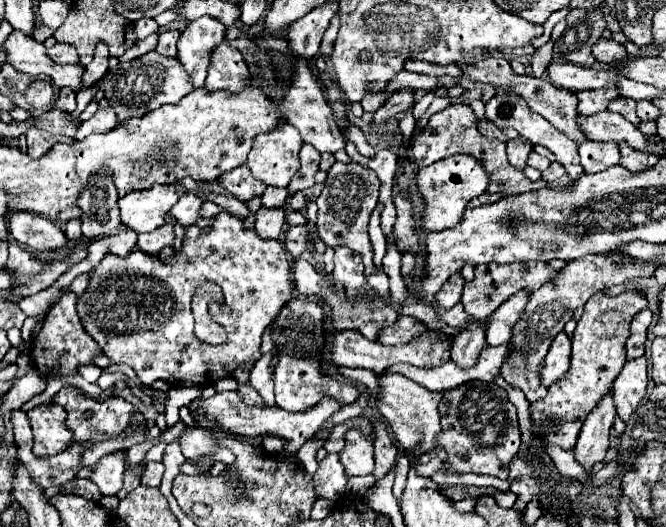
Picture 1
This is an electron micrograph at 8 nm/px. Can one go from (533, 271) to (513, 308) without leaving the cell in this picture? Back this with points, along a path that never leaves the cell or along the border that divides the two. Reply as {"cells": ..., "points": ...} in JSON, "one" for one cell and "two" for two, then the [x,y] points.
{"cells":"two","points":[[490,317],[495,310],[499,309],[499,306],[503,305],[503,302],[506,302],[519,290],[526,288],[532,293]]}

